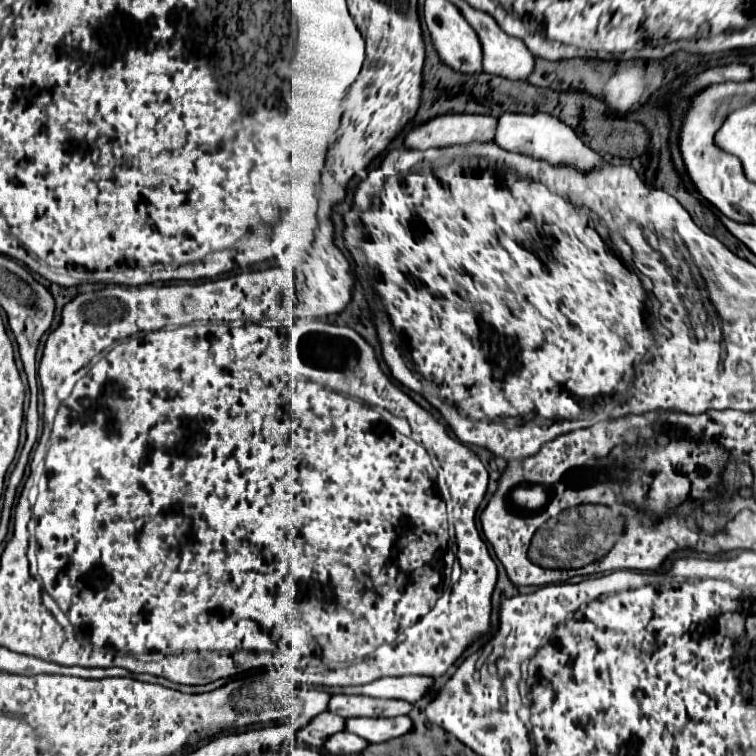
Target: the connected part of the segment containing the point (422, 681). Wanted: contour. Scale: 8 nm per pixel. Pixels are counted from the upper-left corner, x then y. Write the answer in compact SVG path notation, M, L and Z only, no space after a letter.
M400 676L400 678L380 678L364 686L346 686L344 694L366 694L374 698L398 698L416 704L434 686L430 676Z

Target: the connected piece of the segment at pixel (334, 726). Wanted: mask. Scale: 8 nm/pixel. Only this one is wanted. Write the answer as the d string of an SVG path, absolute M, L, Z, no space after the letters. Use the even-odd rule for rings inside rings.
M322 712L318 714L306 728L298 730L294 740L296 742L304 742L304 746L316 746L316 748L322 748L324 742L346 728L346 720L340 718L338 714L332 714L332 712ZM312 726L312 728L308 728Z

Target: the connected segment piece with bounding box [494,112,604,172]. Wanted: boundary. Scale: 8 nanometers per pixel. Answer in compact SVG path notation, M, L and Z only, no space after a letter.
M506 112L506 114L502 114L498 120L494 142L498 146L502 146L504 150L540 158L552 166L576 166L576 170L588 172L588 170L596 170L596 166L604 164L604 158L598 156L588 144L584 144L570 126L566 126L558 118L544 114L544 112L538 112L538 114Z

